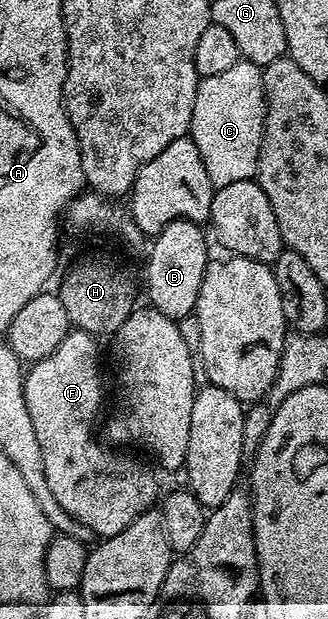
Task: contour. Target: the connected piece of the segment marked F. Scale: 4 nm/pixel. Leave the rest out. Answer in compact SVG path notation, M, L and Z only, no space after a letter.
M71 330L48 358L29 365L23 382L23 398L40 444L44 477L53 497L72 519L105 538L120 534L124 526L147 511L159 492L153 474L140 461L94 437L94 419L102 408L98 344L91 332Z

